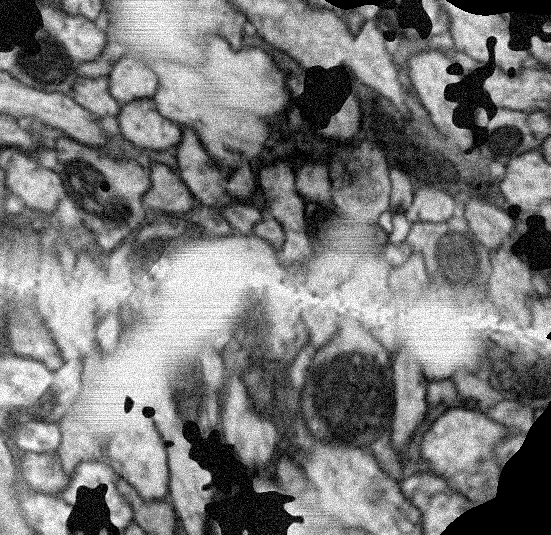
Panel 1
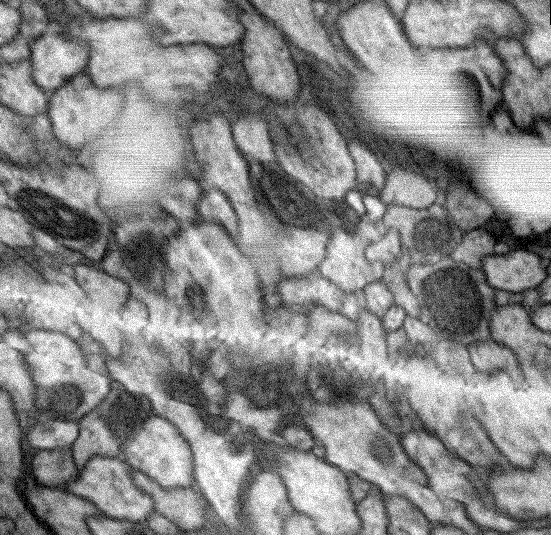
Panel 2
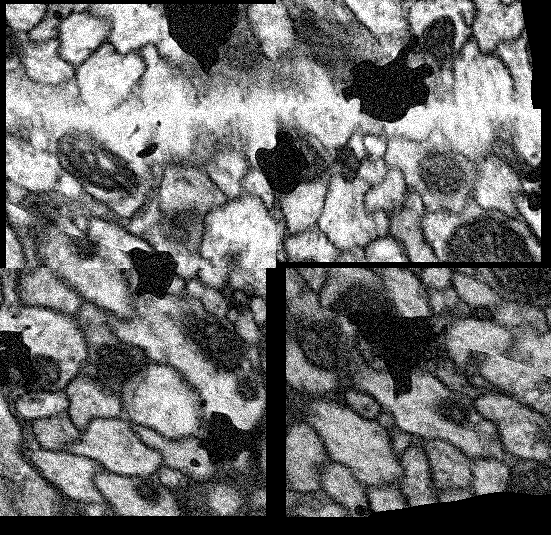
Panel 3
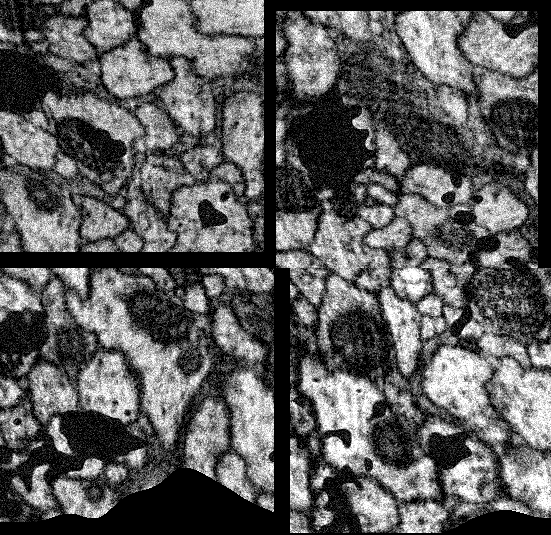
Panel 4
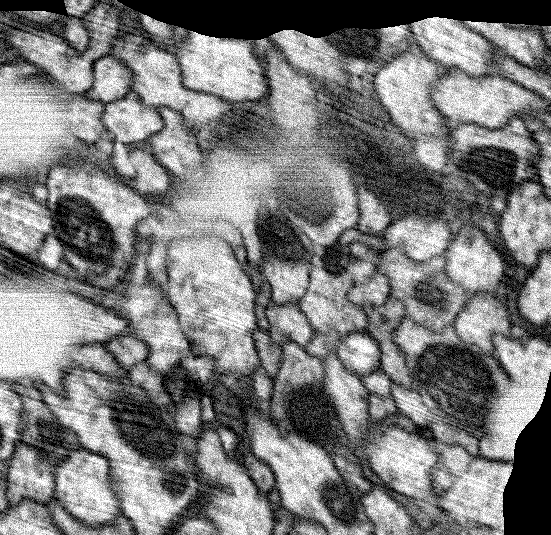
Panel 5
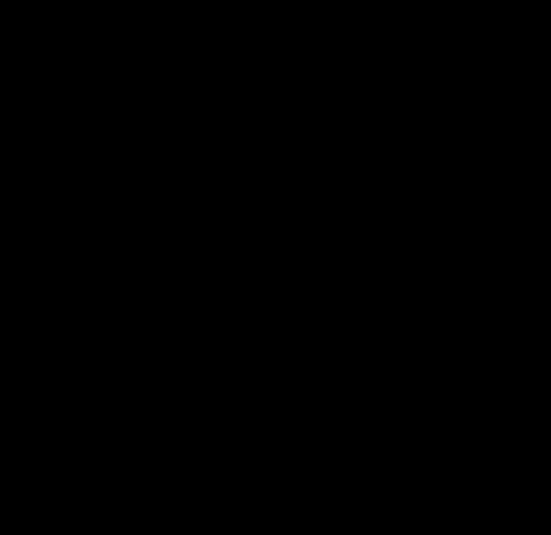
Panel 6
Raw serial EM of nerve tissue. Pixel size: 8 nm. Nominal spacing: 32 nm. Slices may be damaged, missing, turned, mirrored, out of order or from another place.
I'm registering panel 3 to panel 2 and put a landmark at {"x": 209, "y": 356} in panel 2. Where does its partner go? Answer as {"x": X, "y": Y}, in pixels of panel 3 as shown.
{"x": 248, "y": 303}

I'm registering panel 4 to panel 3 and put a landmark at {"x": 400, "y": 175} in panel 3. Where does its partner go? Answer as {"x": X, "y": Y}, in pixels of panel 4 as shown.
{"x": 408, "y": 229}

